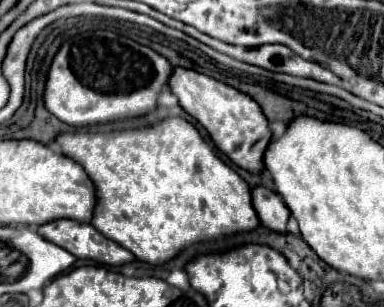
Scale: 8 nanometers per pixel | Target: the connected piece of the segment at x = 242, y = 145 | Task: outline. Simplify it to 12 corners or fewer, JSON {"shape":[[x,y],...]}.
{"shape":[[186,68],[170,90],[236,166],[262,174],[272,140],[250,96]]}

